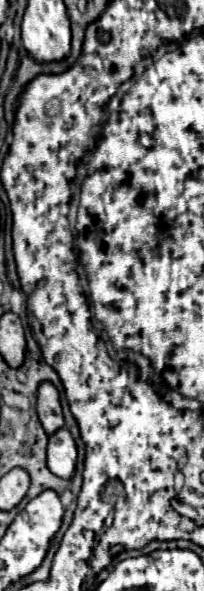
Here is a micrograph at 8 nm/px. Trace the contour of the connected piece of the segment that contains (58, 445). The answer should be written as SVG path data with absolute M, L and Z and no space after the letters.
M62 427L60 431L50 435L50 439L48 439L48 469L54 475L58 475L62 479L70 479L74 475L76 455L78 453L76 453L74 439L66 427Z

